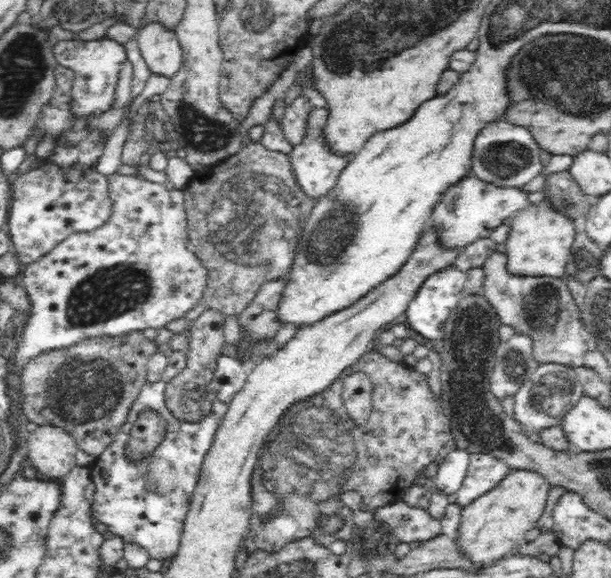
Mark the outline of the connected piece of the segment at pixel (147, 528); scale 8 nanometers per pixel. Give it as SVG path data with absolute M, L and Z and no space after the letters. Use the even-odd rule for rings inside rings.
M173 350L162 378L158 382L146 380L142 384L141 392L130 407L126 422L120 427L116 438L89 465L95 490L91 509L102 529L110 530L114 536L118 535L126 544L145 548L151 558L160 561L172 559L178 552L187 508L202 460L208 454L229 403L246 384L253 365L223 355L214 365L207 385L200 382L192 385L192 378L182 374L188 370L188 366L188 353ZM150 410L166 424L164 440L149 455L130 459L130 431L134 428L134 422L138 422L138 418Z

